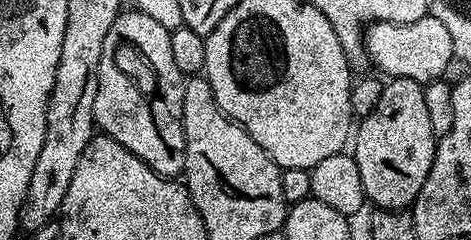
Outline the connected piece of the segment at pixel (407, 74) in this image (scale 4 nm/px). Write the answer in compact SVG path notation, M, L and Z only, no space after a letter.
M429 16L408 24L371 22L364 31L364 41L369 61L375 62L383 70L381 73L390 78L411 78L425 84L441 79L450 66L452 39L448 28Z

